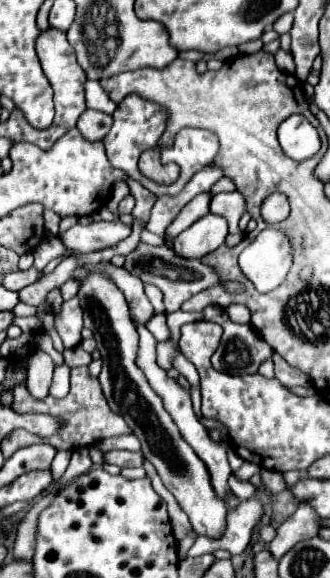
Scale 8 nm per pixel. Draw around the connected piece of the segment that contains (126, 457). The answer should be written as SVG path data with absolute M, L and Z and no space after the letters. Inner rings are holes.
M109 451L105 453L105 463L113 463L117 467L143 467L141 451Z

